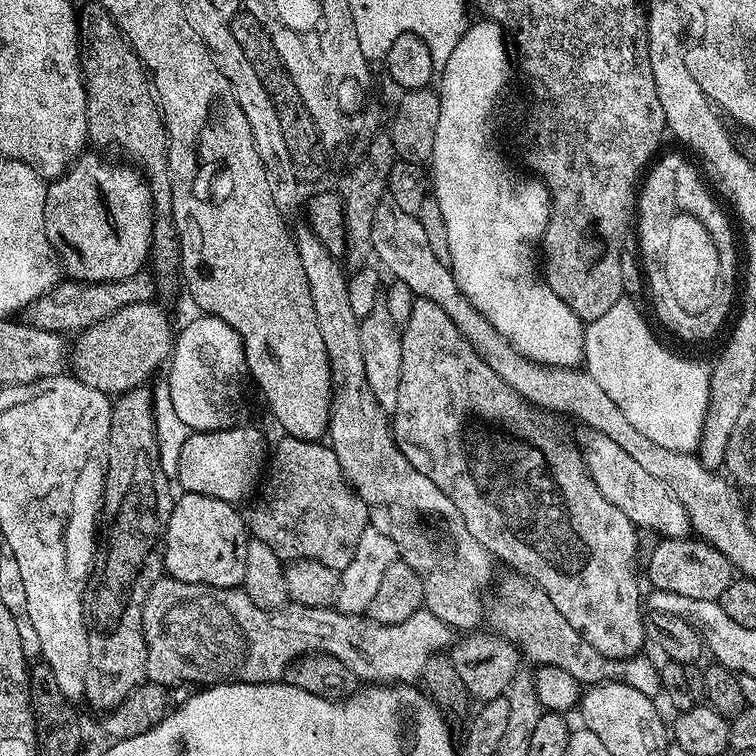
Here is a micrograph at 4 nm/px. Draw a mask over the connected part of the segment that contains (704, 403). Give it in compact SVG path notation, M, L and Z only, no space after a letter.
M625 295L620 296L618 302L610 310L606 310L601 318L589 321L585 325L585 371L588 371L594 382L617 403L619 410L629 420L630 426L635 427L640 434L666 449L693 453L699 447L705 414L708 412L711 369L707 365L704 367L694 360L682 358L668 350L655 338L641 307L632 306L630 302L626 302Z

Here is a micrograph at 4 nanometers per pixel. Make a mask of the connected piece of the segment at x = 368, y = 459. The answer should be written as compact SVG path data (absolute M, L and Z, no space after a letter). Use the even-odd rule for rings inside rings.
M300 222L295 226L294 235L298 246L298 258L302 258L302 270L306 270L306 282L310 282L310 298L314 306L314 314L318 318L318 326L322 330L322 342L326 342L326 354L332 371L332 411L328 417L326 429L327 439L338 458L338 462L344 471L344 479L348 481L353 492L362 498L362 502L368 508L368 519L371 527L382 530L390 538L394 538L399 559L405 560L418 574L422 582L422 594L424 595L423 607L433 612L435 616L442 618L453 630L459 628L476 628L480 619L485 619L486 604L484 608L484 587L491 585L493 557L466 530L466 522L462 514L458 514L458 506L426 478L400 452L396 440L392 436L392 425L389 413L378 406L378 398L374 398L374 390L370 390L370 382L366 380L366 365L362 362L362 338L360 337L361 317L350 310L350 294L348 293L348 276L342 269L342 264L337 257L322 246L319 238L312 233L307 223ZM424 520L437 520L440 523L440 533L436 540L428 533L428 524Z

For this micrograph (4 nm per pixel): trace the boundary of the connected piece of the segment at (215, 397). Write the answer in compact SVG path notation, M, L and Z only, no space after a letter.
M196 314L196 317L177 331L174 336L172 355L166 365L166 383L170 390L170 398L174 402L174 410L182 422L193 433L222 431L233 427L236 411L244 400L244 380L248 376L248 363L244 357L244 342L230 325L222 322L222 318L207 314Z

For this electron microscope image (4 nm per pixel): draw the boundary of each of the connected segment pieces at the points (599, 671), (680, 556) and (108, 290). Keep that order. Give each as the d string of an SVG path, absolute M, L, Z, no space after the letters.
M507 574L495 581L496 605L491 605L490 620L497 633L506 640L511 640L520 649L520 655L525 661L533 660L533 665L558 666L561 670L567 670L574 674L581 685L606 684L613 680L626 686L634 686L634 690L642 690L642 694L653 698L661 695L660 669L654 663L651 664L644 654L639 656L627 656L621 660L612 660L609 656L598 654L566 618L562 618L562 610L550 602L550 598L542 589L529 580L528 577L519 574Z
M667 537L657 541L646 566L646 576L655 591L670 592L692 601L719 601L734 578L729 560L711 544L689 537Z
M145 270L134 274L130 278L122 278L115 280L112 284L106 282L86 282L85 280L73 280L71 278L61 279L55 288L50 289L46 294L42 294L42 298L38 298L33 304L29 304L24 309L22 316L27 323L33 324L38 330L50 330L61 334L79 334L84 329L94 326L98 322L102 322L106 318L110 318L110 314L114 314L118 310L122 310L122 306L130 306L138 302L149 302L158 289L158 281L151 271Z

